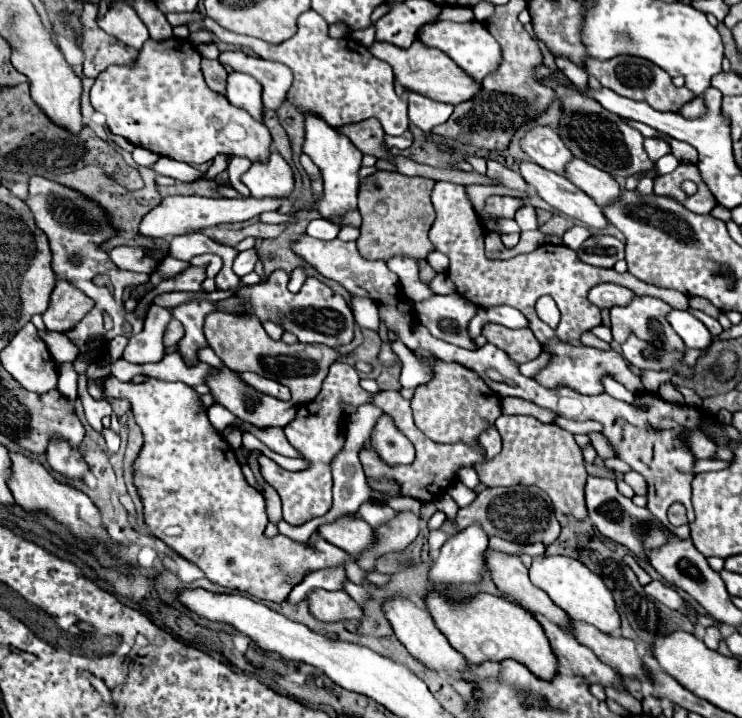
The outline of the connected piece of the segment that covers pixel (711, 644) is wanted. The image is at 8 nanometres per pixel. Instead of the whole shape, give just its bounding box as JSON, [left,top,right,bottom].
[703,626,721,651]

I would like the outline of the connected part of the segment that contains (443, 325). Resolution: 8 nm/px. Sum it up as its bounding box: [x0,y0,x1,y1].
[422,294,476,350]

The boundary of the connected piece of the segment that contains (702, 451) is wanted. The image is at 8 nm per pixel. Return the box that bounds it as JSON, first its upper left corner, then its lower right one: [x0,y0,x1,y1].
[683,430,717,459]

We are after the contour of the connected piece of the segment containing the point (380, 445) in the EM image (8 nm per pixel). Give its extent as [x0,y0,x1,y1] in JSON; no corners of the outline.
[368,414,414,466]

